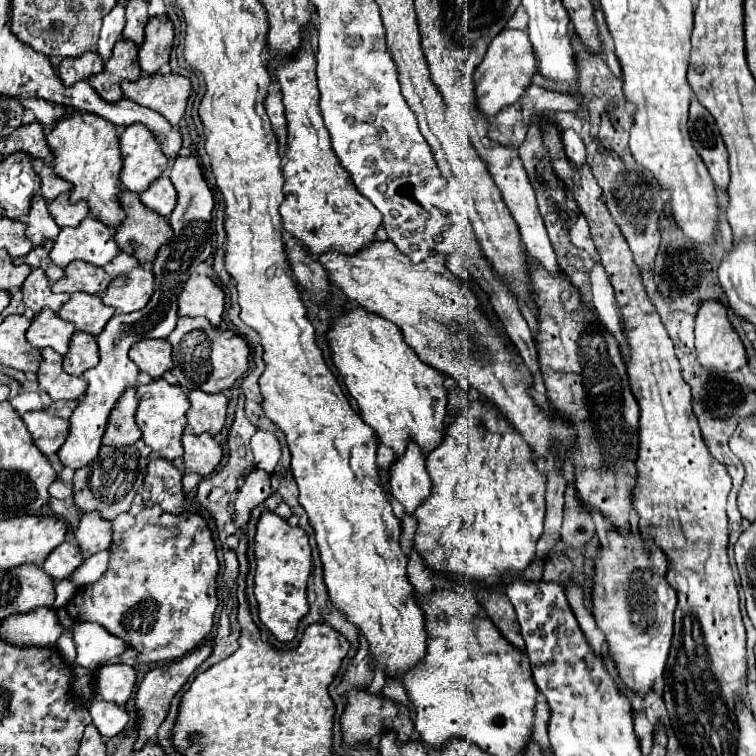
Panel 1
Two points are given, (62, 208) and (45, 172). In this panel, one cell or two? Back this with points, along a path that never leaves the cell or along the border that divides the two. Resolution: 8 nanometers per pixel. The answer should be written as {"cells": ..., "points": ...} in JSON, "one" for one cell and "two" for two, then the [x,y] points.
{"cells":"two","points":[[48,203],[55,200],[55,198],[57,198],[59,194],[62,194],[66,191],[70,191]]}

